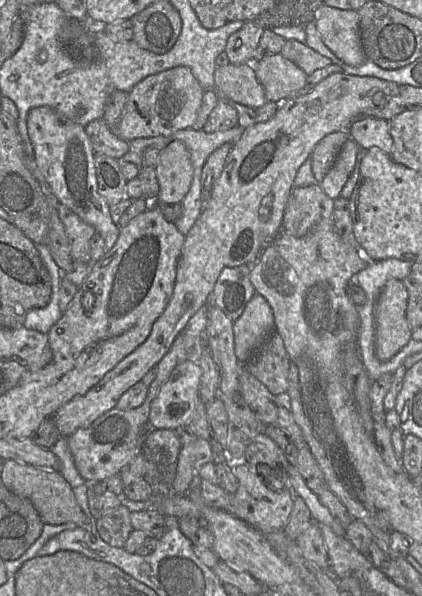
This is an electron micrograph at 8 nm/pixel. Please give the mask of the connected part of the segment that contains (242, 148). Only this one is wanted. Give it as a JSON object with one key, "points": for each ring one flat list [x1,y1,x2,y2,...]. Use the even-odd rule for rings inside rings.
{"points":[[335,72,314,87,307,87,296,96,284,100,271,119,244,129,226,158,223,171,213,186,209,201,203,207,188,234,185,235,181,256,177,263,173,294,165,310,154,322,149,336,141,345,107,372,85,394,74,397,53,414,52,420,62,437,67,438,77,429,88,427,98,417,113,409,130,387,142,381,143,376,151,368,157,366,190,318,210,301,214,285,223,268,236,267,252,261,256,264,255,257,261,246,268,245,280,233,284,210,294,188,293,183,298,169,311,156,316,144,329,133,348,131,355,119,366,117,364,116,366,110,395,96,399,89,400,85,376,77]]}

